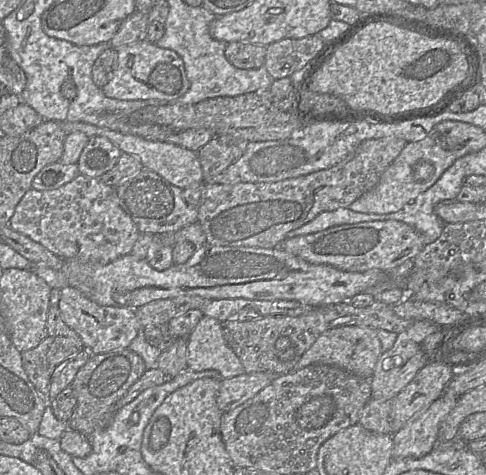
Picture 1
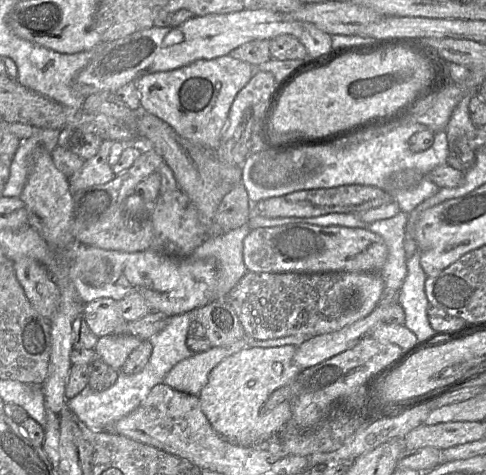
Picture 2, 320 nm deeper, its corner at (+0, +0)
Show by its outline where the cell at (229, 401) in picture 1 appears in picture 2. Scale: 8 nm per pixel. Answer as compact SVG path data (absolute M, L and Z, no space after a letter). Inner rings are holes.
M395 298L387 300L385 304L377 304L367 317L351 325L304 341L296 347L294 364L301 371L353 348L362 338L368 336L376 325L383 322L383 308L391 303L397 303Z

